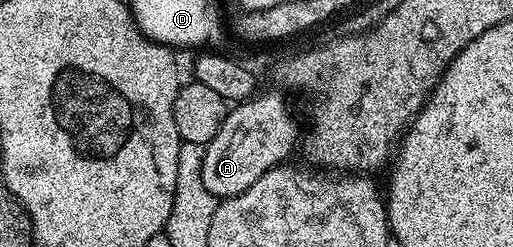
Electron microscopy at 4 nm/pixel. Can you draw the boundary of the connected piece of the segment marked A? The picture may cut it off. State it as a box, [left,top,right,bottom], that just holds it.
[201,93,301,199]

